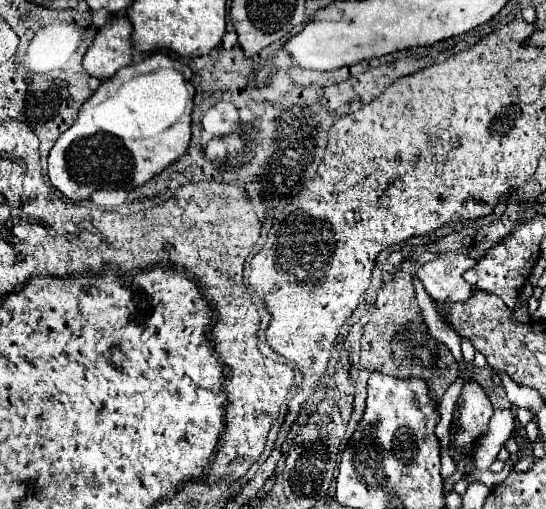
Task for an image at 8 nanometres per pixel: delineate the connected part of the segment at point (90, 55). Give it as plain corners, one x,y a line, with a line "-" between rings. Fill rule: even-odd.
119,16
119,20
107,22
101,30
97,30
91,48
83,58
85,70
99,80
107,80
119,68
129,66
133,60
131,32
133,26
125,16

